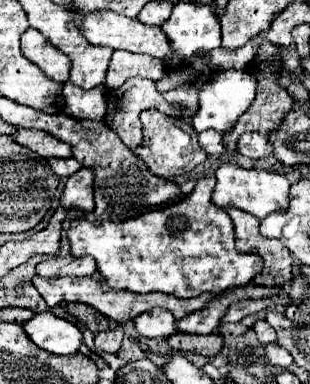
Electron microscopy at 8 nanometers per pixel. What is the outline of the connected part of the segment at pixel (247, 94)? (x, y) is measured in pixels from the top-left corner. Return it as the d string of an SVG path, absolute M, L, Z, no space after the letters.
M219 69L209 81L205 81L199 87L199 101L201 101L201 111L195 113L193 117L193 127L197 133L205 131L205 129L215 129L215 131L229 131L235 121L239 119L239 115L253 103L255 99L255 77L249 75L247 71L237 71L237 69L229 69L223 71Z

